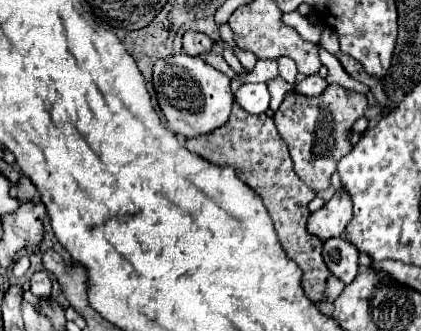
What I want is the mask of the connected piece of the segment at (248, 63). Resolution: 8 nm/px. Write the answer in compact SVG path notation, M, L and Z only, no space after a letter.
M235 49L235 55L239 57L239 61L241 61L241 65L243 65L243 69L247 69L249 73L255 69L255 63L257 63L257 57L251 53L251 51L239 51L239 49Z

